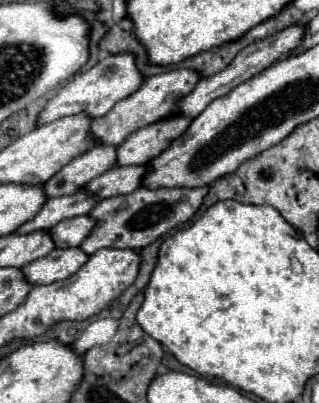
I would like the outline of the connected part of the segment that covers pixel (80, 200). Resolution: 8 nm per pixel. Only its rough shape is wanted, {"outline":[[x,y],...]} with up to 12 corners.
{"outline":[[84,190],[46,200],[16,232],[50,230],[60,220],[88,214],[96,198]]}

